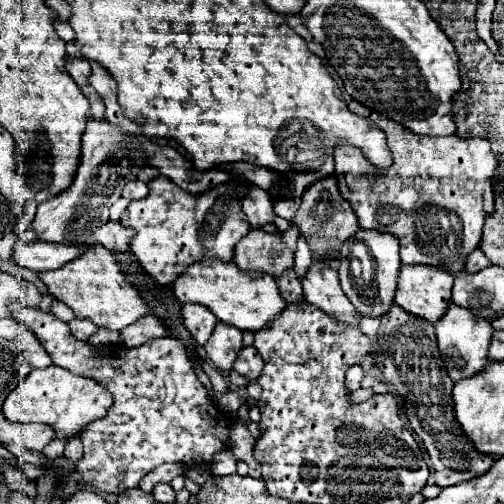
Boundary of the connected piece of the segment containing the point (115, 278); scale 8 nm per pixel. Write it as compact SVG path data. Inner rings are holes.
M83 244L81 254L73 262L67 262L65 266L53 272L49 270L39 278L47 284L53 298L65 302L75 312L77 318L89 318L97 326L109 330L121 330L149 312L145 302L139 298L137 290L133 290L133 286L123 278L115 264L113 254L105 250L105 246Z

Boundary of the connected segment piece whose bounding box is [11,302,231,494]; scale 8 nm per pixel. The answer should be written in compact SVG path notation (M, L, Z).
M23 302L11 304L11 314L21 326L29 328L37 334L53 362L61 368L67 368L75 374L89 376L97 382L101 382L111 396L115 398L113 406L109 408L107 416L91 422L85 430L81 430L81 440L85 446L85 454L79 462L75 462L75 470L81 474L81 478L103 492L121 494L125 490L137 488L143 476L147 476L151 470L155 470L161 464L185 464L185 466L203 466L213 464L213 456L227 450L229 446L229 432L231 422L227 422L221 412L211 404L207 388L197 380L195 372L189 370L183 362L183 356L187 356L185 346L177 338L153 338L137 348L127 346L93 346L89 342L73 338L69 326L55 318L53 314L47 314L39 308L29 308Z

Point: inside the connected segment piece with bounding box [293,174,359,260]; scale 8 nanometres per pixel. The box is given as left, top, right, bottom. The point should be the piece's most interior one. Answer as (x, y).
(324, 217)

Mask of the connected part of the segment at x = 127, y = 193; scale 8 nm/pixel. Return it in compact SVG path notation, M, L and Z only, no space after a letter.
M129 180L125 184L125 190L123 190L123 196L127 200L135 200L135 198L145 198L147 194L147 184L141 182L141 180Z

